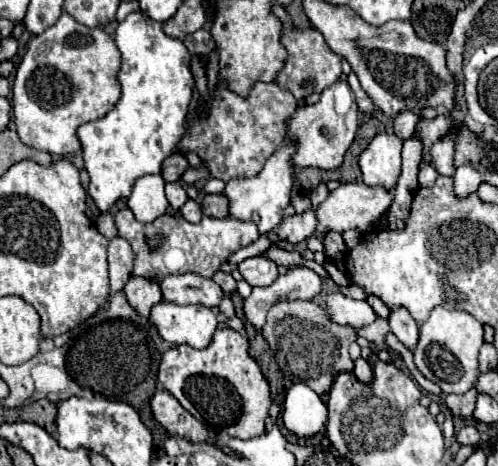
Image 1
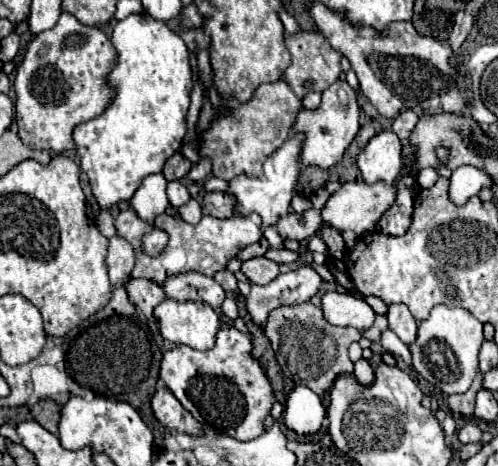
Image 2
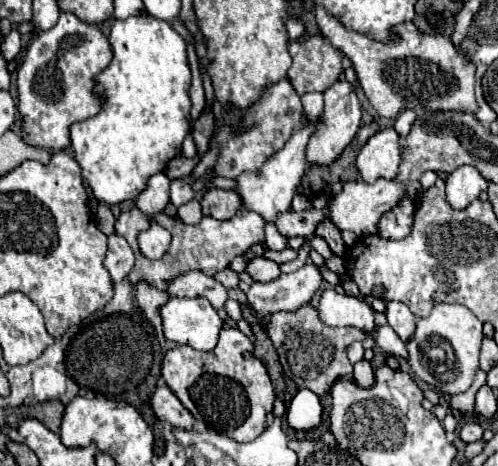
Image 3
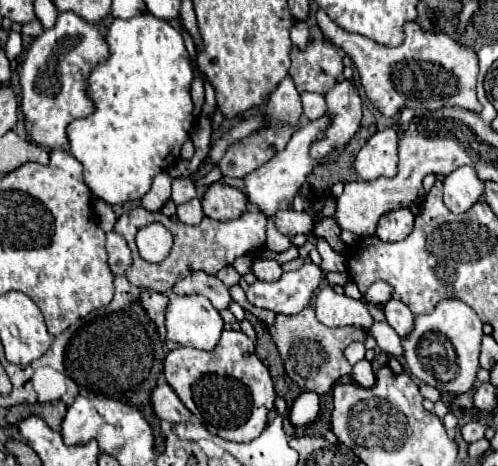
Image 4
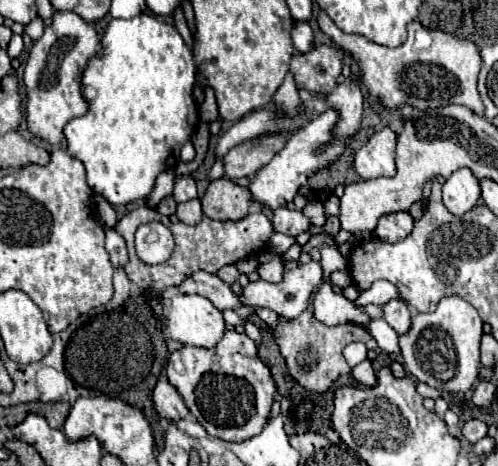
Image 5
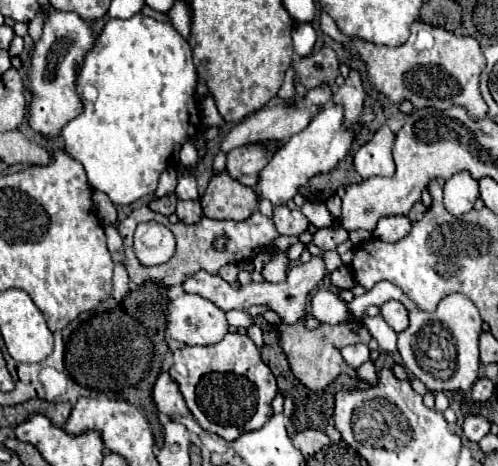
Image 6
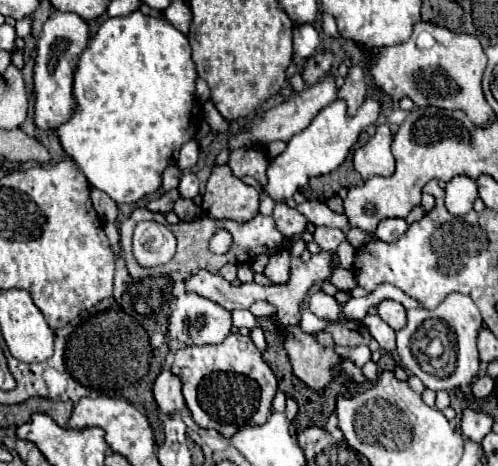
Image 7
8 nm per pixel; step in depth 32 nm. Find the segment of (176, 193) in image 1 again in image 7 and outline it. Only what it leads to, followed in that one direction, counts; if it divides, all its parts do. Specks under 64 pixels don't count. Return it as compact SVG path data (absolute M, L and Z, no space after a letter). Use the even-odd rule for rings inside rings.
M184 172L178 184L178 192L182 198L196 198L198 196L198 178L194 172Z

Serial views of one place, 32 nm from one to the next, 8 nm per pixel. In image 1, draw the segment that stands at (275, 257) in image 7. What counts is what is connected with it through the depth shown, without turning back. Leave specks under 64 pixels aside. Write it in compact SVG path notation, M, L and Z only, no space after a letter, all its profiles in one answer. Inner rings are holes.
M254 256L254 258L246 258L244 262L238 264L238 270L242 274L242 278L254 288L266 288L268 284L272 284L278 278L278 266L268 260L266 256Z

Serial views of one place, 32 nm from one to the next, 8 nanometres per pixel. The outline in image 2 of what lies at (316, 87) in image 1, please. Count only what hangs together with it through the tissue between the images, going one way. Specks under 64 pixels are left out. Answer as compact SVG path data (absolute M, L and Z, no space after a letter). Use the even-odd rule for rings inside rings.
M296 32L296 34L286 34L284 44L292 56L290 66L284 70L284 76L280 80L284 80L298 98L304 98L310 92L324 92L330 84L334 84L340 74L340 54L336 50L330 48L328 40L320 34L320 32Z

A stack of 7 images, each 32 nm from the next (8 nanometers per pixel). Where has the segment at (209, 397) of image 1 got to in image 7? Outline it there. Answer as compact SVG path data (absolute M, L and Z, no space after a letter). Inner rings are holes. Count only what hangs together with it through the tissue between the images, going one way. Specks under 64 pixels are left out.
M228 334L224 342L214 346L180 348L170 372L182 382L182 394L194 422L200 428L220 432L224 438L232 438L244 426L264 424L272 414L272 398L278 392L276 376L248 336Z

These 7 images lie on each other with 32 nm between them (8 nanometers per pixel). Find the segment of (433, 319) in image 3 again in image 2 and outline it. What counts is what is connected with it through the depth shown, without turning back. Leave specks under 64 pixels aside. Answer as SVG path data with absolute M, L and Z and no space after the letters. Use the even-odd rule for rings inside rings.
M438 304L432 308L428 320L418 324L418 338L410 346L412 364L422 378L438 386L444 394L462 394L472 386L478 374L478 350L482 342L482 322L464 308Z

